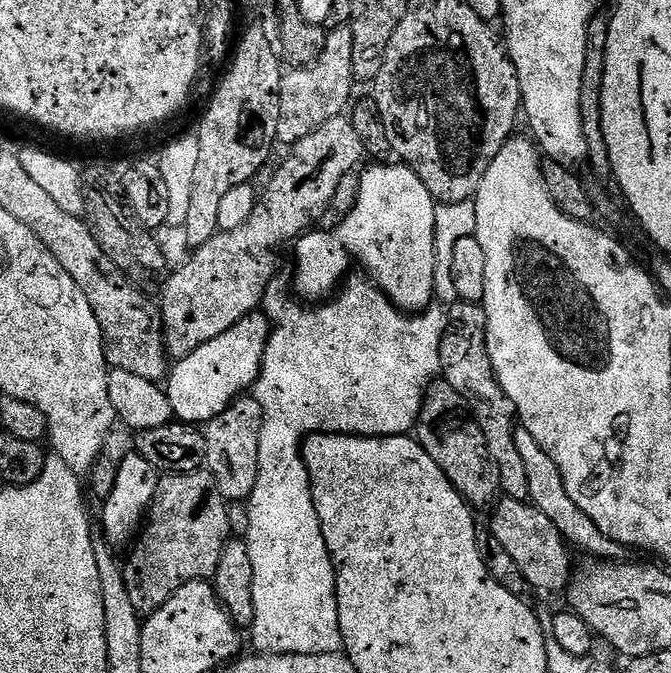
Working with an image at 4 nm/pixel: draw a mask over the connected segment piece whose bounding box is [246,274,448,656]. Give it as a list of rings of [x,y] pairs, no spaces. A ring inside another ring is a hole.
[[[349,275],[334,298],[323,302],[305,302],[294,295],[293,289],[283,278],[272,280],[264,295],[262,311],[270,321],[268,341],[264,347],[262,370],[254,385],[254,395],[262,406],[262,430],[258,442],[258,478],[246,505],[250,516],[250,530],[246,543],[250,550],[250,566],[254,566],[252,589],[254,590],[254,618],[250,625],[252,644],[257,653],[266,656],[285,656],[286,654],[334,654],[344,647],[342,630],[338,626],[338,598],[336,597],[336,567],[332,565],[326,538],[322,538],[322,526],[318,522],[318,510],[314,510],[314,498],[310,490],[310,478],[304,465],[302,445],[308,436],[315,432],[343,434],[346,436],[407,436],[415,429],[416,419],[424,405],[424,395],[428,387],[441,375],[440,347],[442,334],[448,325],[448,313],[443,307],[429,306],[423,312],[409,314],[396,307],[377,284],[367,275]]]

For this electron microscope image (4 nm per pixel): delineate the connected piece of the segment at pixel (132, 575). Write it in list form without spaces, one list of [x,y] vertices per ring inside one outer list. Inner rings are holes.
[[[207,470],[159,477],[148,515],[131,545],[128,564],[126,560],[123,565],[130,602],[141,614],[161,608],[186,582],[215,577],[222,550],[230,539],[229,505]]]

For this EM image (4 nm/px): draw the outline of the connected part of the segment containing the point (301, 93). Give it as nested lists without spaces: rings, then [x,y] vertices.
[[[337,25],[328,32],[326,46],[323,47],[322,54],[314,64],[298,66],[294,68],[294,71],[290,70],[285,73],[280,87],[278,134],[276,135],[277,141],[281,145],[297,144],[308,134],[318,130],[318,127],[324,125],[330,118],[341,115],[347,109],[351,101],[352,88],[356,86],[356,81],[353,78],[353,56],[354,36],[351,25]]]

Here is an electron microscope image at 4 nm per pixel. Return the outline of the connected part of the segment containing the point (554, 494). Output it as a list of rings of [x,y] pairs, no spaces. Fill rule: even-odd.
[[[522,426],[517,427],[514,443],[518,446],[518,455],[522,458],[526,469],[526,479],[530,485],[528,500],[535,508],[542,510],[542,514],[546,514],[546,518],[550,518],[550,522],[554,522],[554,530],[558,530],[558,534],[562,534],[564,541],[577,553],[579,553],[578,551],[584,552],[580,554],[588,558],[613,562],[627,561],[630,556],[628,547],[625,544],[614,542],[609,536],[602,534],[602,530],[598,530],[598,526],[594,526],[594,521],[586,518],[583,510],[578,510],[574,498],[570,498],[570,494],[566,494],[566,482],[562,482],[562,470],[558,470],[558,462],[554,462],[554,458],[550,458],[550,454],[546,454],[546,450],[542,450],[542,446],[538,446],[538,442],[534,442],[534,434],[530,434],[530,430],[526,430]]]

